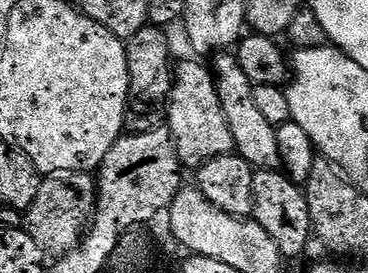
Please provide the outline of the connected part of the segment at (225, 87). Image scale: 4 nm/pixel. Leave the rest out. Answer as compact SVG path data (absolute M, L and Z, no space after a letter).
M228 51L215 54L210 68L216 78L216 90L222 99L222 111L226 111L226 123L230 123L230 133L234 135L235 152L240 154L246 163L257 169L280 169L282 155L278 152L278 135L276 126L271 125L258 111L252 98L253 85L246 79L246 71L238 63L238 59Z

